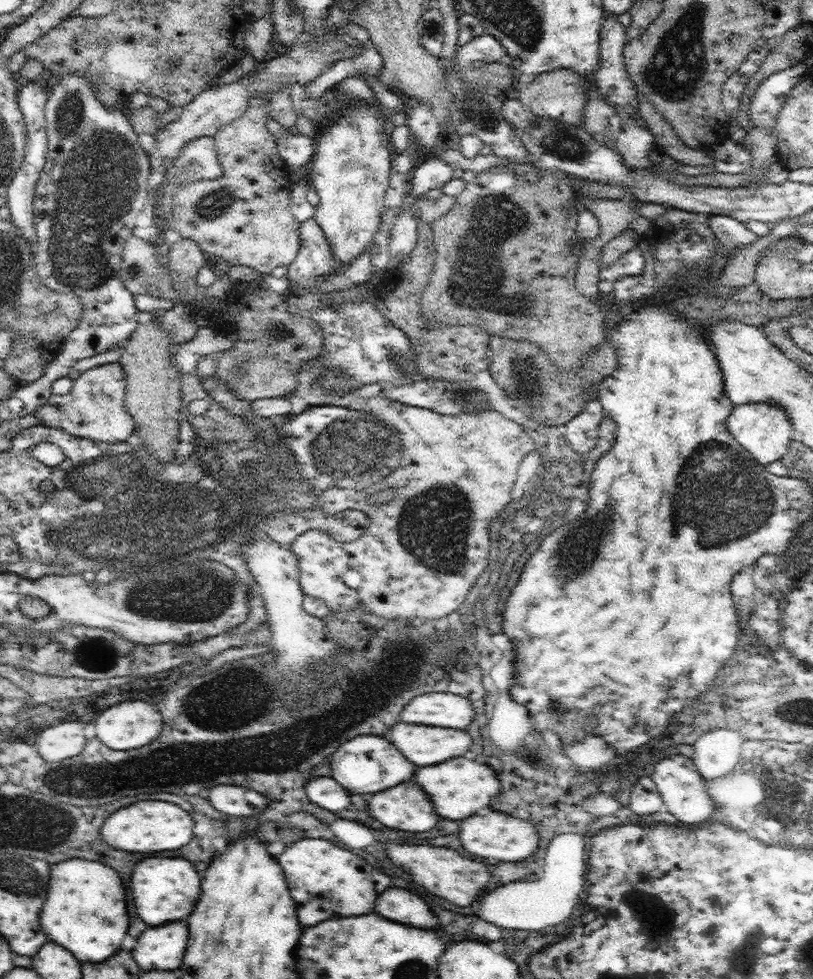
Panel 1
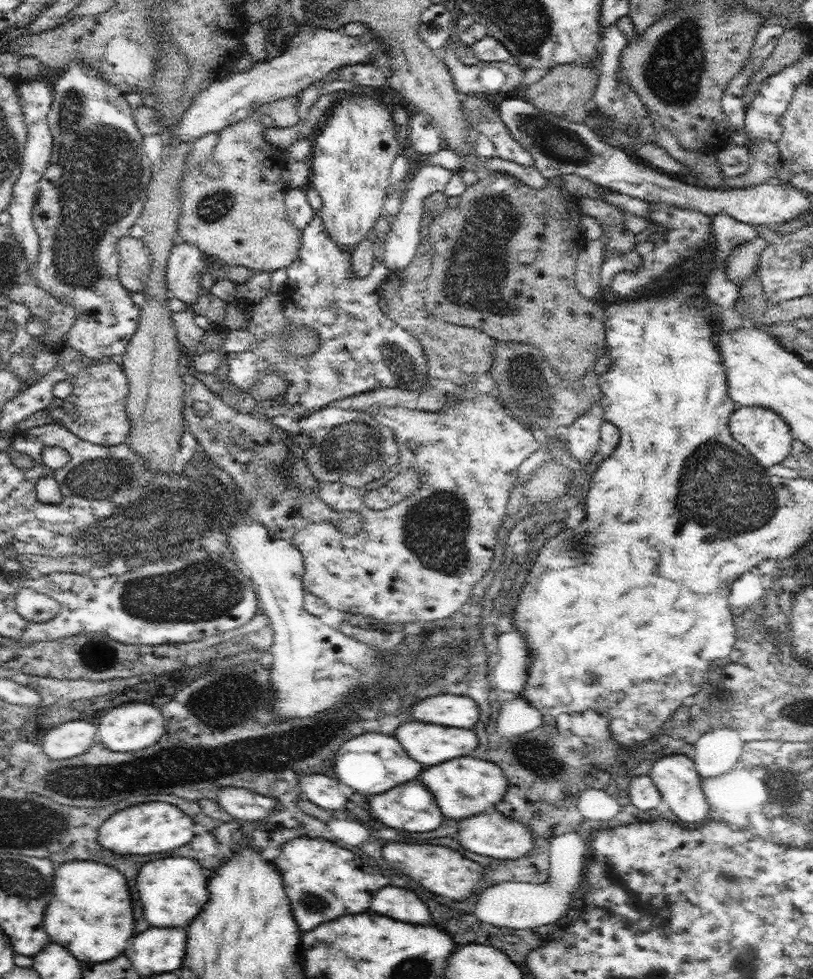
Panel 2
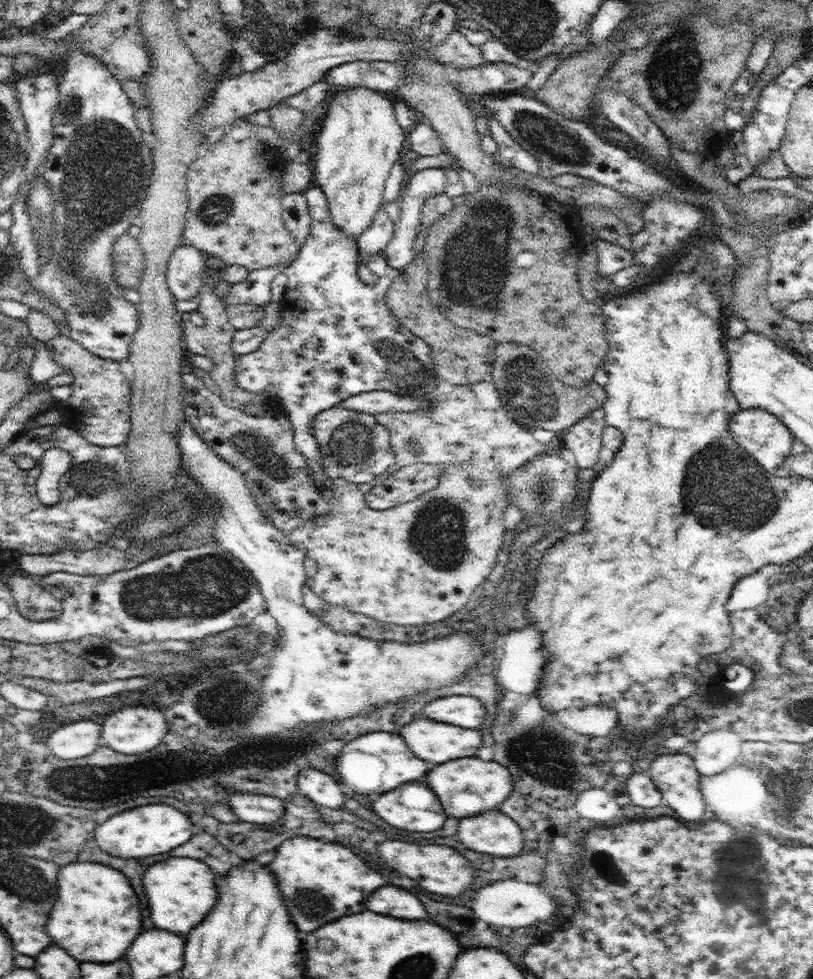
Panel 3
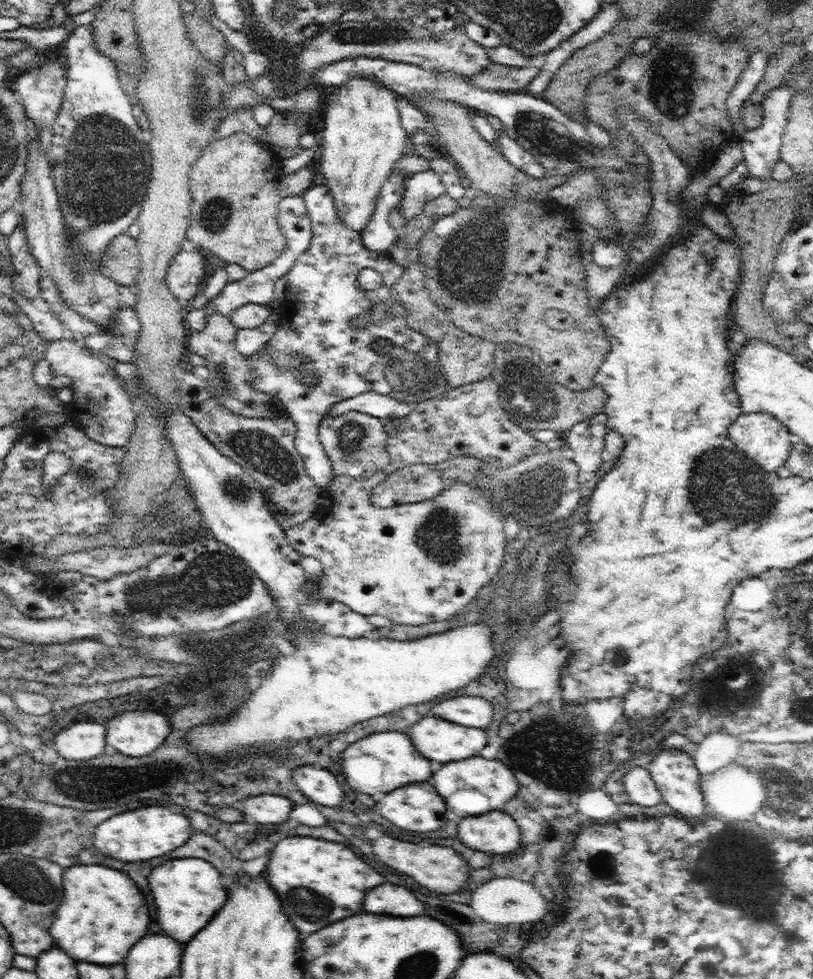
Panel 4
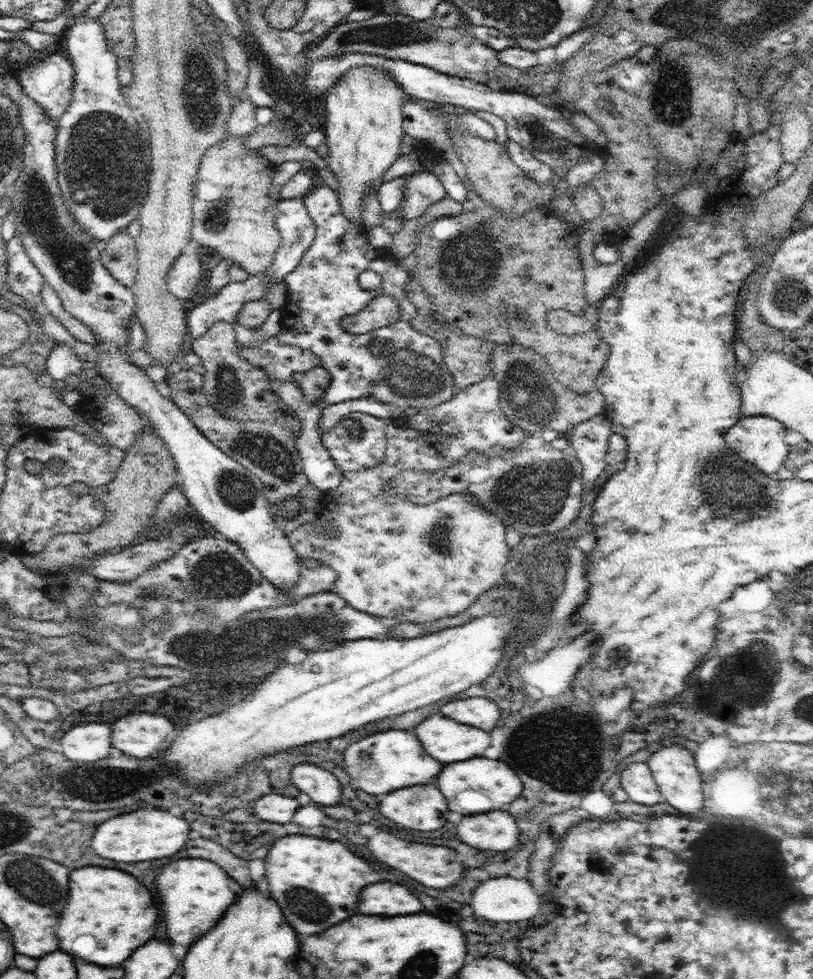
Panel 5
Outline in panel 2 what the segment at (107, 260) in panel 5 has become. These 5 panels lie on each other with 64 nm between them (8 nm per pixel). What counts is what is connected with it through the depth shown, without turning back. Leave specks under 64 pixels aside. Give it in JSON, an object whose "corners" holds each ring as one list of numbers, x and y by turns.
{"corners":[[124,236,119,242,119,279,122,286,129,291,144,292,144,282,148,280,151,273,151,252,140,238]]}

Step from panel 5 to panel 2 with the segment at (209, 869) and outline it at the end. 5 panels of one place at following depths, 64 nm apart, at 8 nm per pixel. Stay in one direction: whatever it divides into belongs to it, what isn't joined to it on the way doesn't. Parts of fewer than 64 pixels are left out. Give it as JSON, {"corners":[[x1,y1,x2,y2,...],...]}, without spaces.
{"corners":[[162,858,146,862,136,878,138,900,142,902,144,918,152,926,180,926,188,928,192,918,208,900,204,868,192,858]]}

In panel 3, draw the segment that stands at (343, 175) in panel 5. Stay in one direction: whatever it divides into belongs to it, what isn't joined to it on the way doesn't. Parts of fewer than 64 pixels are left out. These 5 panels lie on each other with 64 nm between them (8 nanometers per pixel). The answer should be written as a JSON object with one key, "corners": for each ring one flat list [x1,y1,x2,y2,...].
{"corners":[[368,86,337,88,329,98,329,106,323,118,323,128,315,136,313,155,314,186,321,188,328,201,328,212,335,228,350,239,358,239,370,226,384,200,385,182,391,168,399,164,403,142,407,140,396,120,394,99,385,92,372,90]]}

